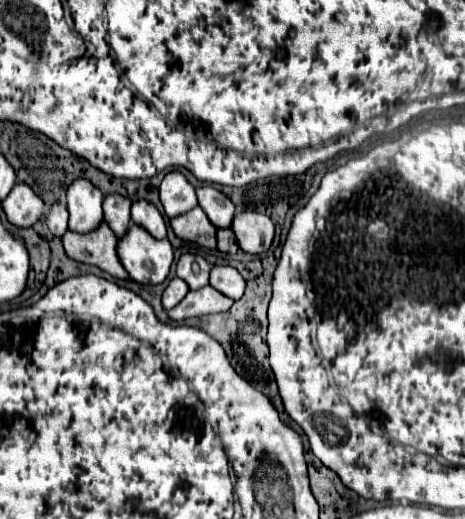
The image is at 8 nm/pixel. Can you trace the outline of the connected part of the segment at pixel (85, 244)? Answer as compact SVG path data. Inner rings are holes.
M105 221L101 223L99 229L87 235L67 231L63 235L63 249L69 255L69 259L77 263L95 265L117 279L131 279L125 267L121 267L117 255L117 237L113 235L113 231Z

